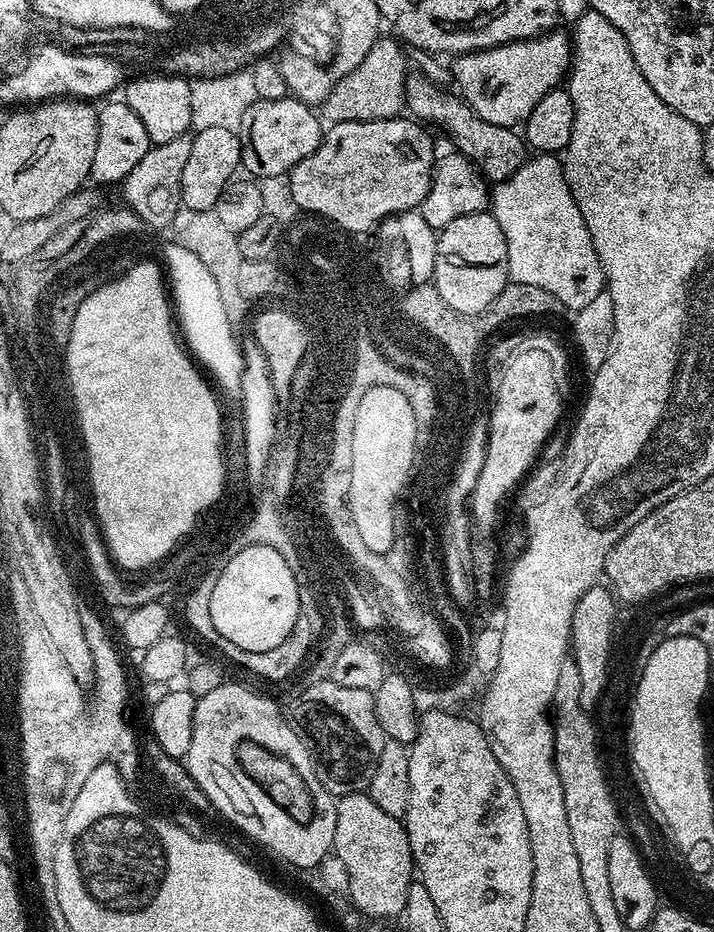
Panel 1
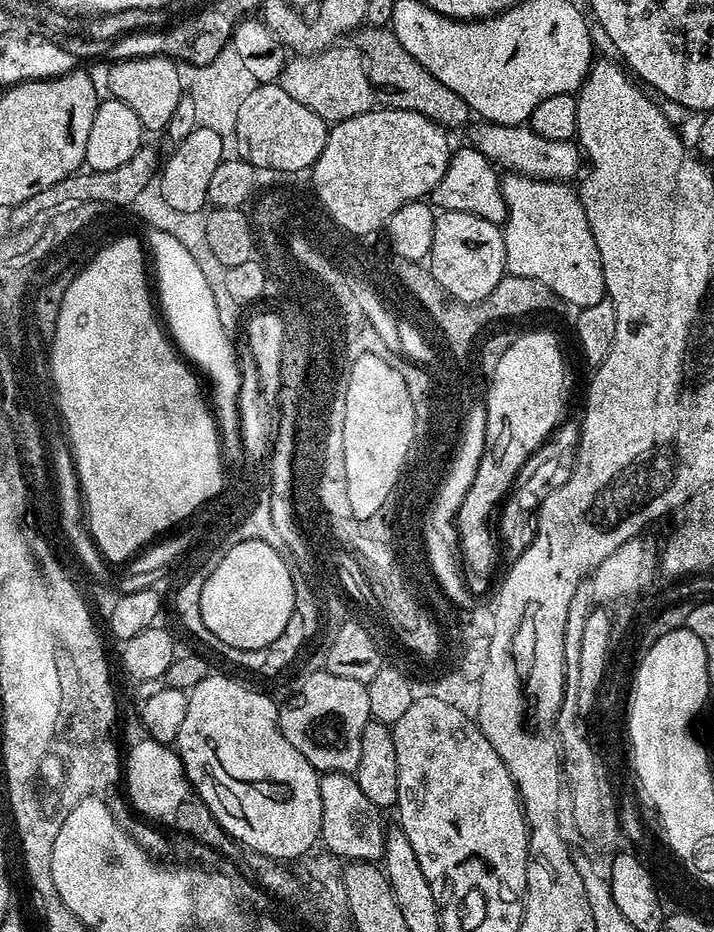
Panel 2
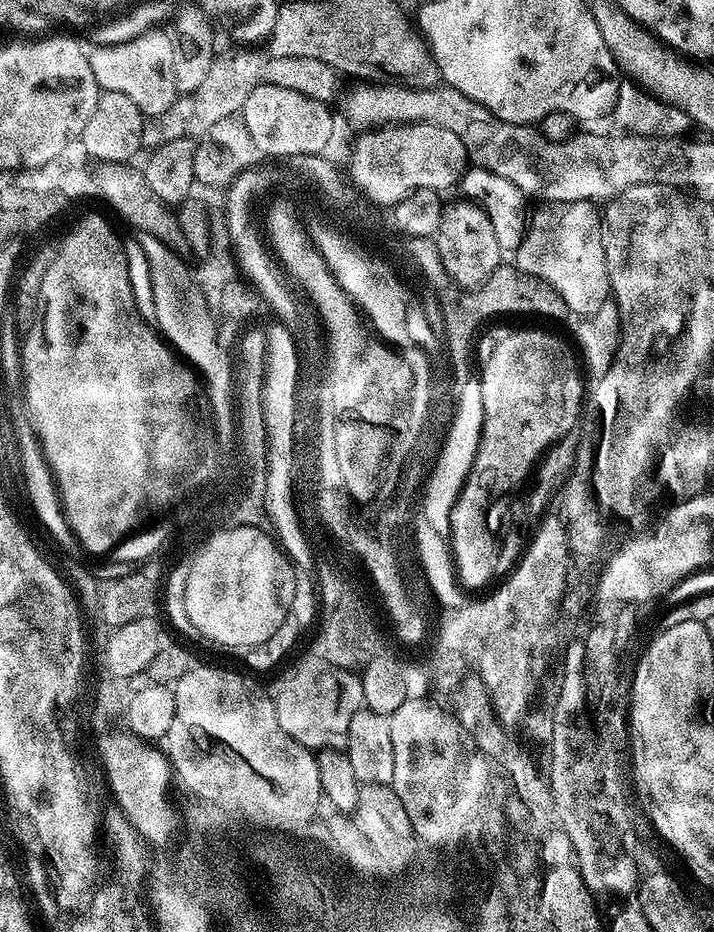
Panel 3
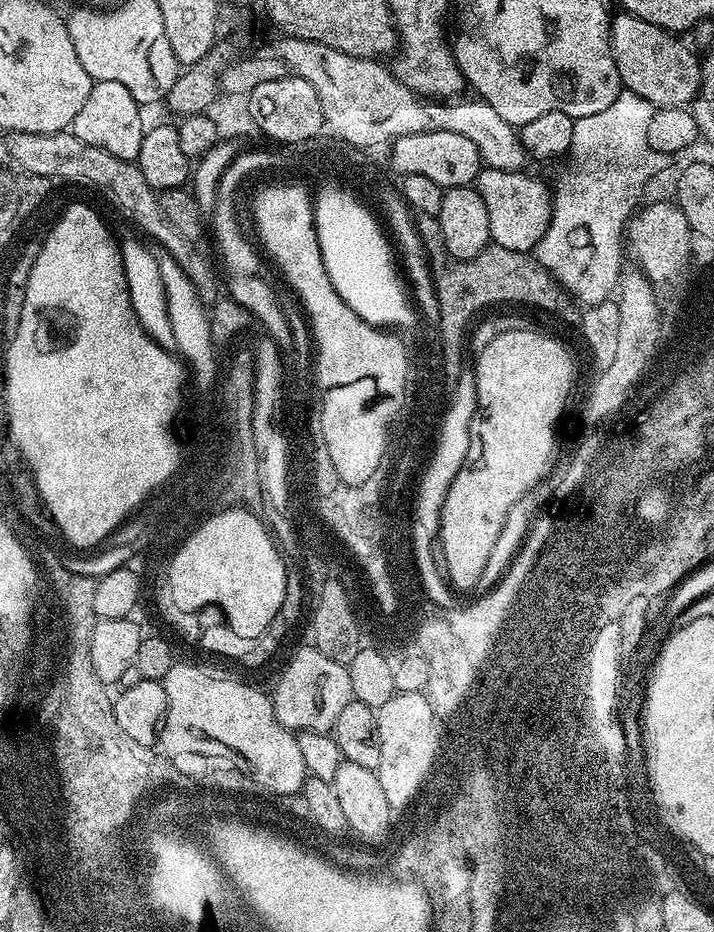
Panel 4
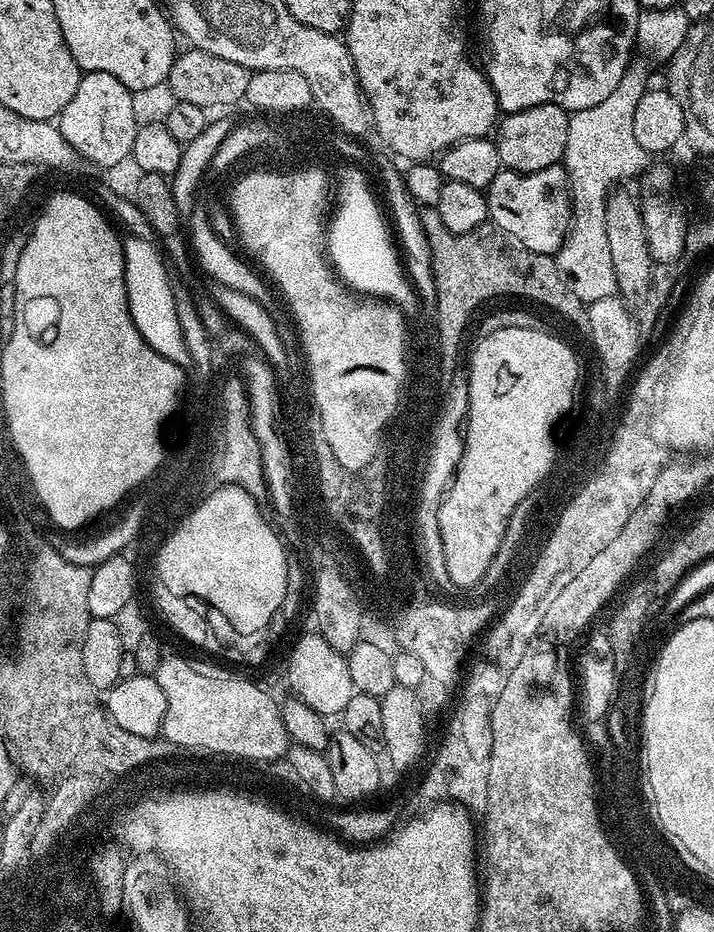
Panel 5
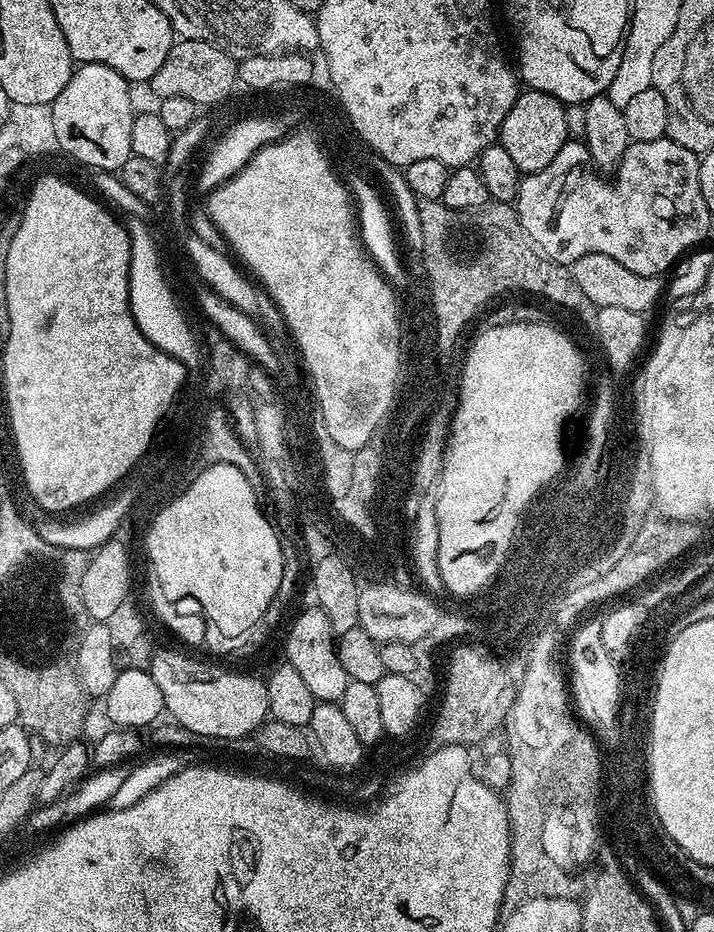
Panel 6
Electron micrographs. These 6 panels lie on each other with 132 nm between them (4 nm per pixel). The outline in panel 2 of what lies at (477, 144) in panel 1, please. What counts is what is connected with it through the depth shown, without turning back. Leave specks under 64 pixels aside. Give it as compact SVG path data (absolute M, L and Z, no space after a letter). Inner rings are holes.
M361 27L355 33L357 36L354 44L364 56L368 66L368 76L371 77L373 85L382 90L378 96L379 103L422 114L445 130L460 127L463 129L469 123L468 116L470 117L470 109L466 101L458 98L458 94L454 94L454 90L450 90L450 86L442 86L442 82L438 82L438 78L434 78L434 74L430 74L430 70L426 70L426 66L422 66L414 58L410 58L410 54L406 54L402 42L398 42L398 38L392 33L391 27L368 27Z

